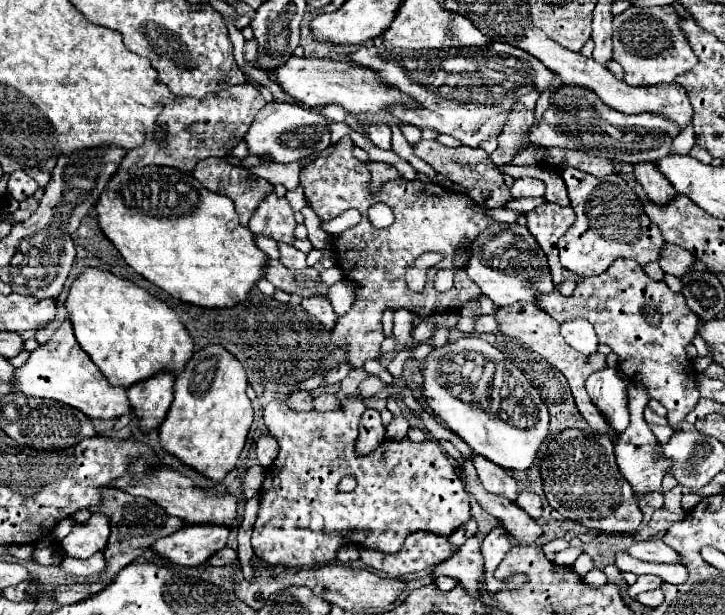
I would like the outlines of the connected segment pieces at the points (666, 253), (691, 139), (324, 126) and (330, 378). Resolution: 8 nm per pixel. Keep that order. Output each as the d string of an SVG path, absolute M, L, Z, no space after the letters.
M666 243L662 247L662 253L660 253L660 261L658 263L660 263L662 271L672 273L676 277L682 277L684 271L688 271L690 265L694 263L694 257L686 249L680 249L680 247L672 245L672 243Z
M688 123L688 125L686 125L682 131L680 131L680 135L676 137L676 141L674 141L674 147L672 147L672 153L686 155L686 153L690 153L690 149L694 147L694 143L696 143L694 127L692 127L692 123Z
M274 101L274 103L268 103L264 109L260 109L260 113L256 115L244 139L248 143L250 153L272 157L274 163L292 163L316 151L326 149L330 145L330 129L324 115L312 109L306 109L302 105Z
M340 363L338 367L326 373L322 386L331 385L342 381L344 377L348 375L348 371L350 371L350 365L348 365L348 363Z

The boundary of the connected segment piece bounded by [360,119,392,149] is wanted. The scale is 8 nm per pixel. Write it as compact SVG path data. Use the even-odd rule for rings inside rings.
M360 119L360 123L368 129L370 141L380 147L380 149L392 149L392 133L388 125L376 125L376 123L368 123L364 119Z

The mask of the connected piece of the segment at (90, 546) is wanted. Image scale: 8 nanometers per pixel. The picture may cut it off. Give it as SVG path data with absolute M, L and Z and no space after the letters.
M94 513L86 523L74 525L74 529L64 537L50 537L52 545L60 547L64 555L77 559L88 559L94 553L103 551L110 535L108 517Z

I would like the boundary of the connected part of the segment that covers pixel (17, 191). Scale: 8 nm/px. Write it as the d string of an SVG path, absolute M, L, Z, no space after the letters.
M14 171L8 181L8 195L14 197L16 201L24 201L26 197L34 195L38 189L38 183L26 173L26 171Z

